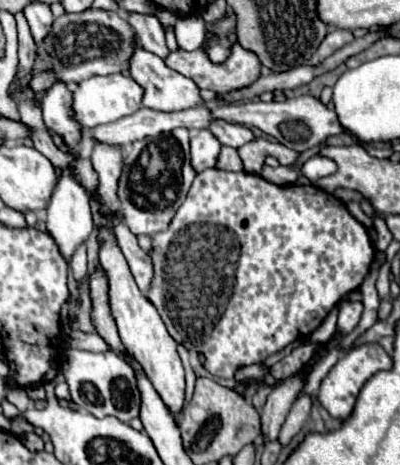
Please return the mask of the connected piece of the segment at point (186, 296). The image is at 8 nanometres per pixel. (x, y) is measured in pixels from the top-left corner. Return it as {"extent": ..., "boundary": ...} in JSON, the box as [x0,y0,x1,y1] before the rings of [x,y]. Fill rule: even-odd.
{"extent":[148,168,374,378],"boundary":[[[210,168],[204,170],[200,174],[196,174],[188,198],[184,200],[184,204],[180,206],[180,210],[176,212],[176,216],[172,218],[172,224],[168,230],[158,232],[152,240],[152,262],[154,262],[154,280],[152,280],[152,288],[148,292],[148,298],[152,300],[152,304],[158,308],[170,336],[178,342],[184,344],[188,350],[196,350],[202,352],[206,356],[206,370],[214,376],[220,378],[234,378],[236,370],[240,366],[248,366],[248,364],[256,364],[266,360],[268,356],[280,352],[282,348],[286,348],[288,344],[312,334],[322,320],[328,316],[328,312],[334,308],[334,304],[348,292],[356,290],[364,276],[370,270],[372,258],[374,258],[374,250],[370,248],[370,236],[364,228],[364,224],[360,224],[344,206],[344,202],[340,202],[338,198],[334,198],[332,194],[316,188],[316,186],[276,186],[256,174],[248,174],[248,172],[226,172],[220,168]]]}

